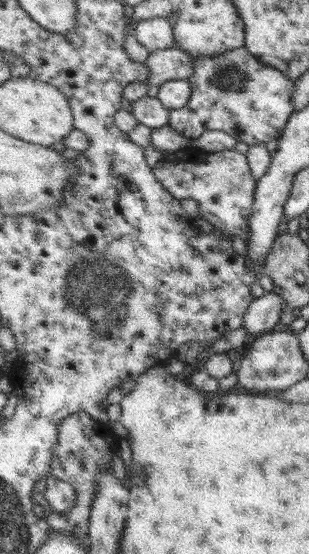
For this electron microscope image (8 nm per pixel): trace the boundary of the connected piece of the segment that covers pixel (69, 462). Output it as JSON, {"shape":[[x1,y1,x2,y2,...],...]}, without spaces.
{"shape":[[77,412,68,416,60,424,60,442,53,451,53,462,50,473,59,480,73,486,76,494,75,505,65,513,52,512,51,506,46,503,43,496,45,479,41,479,34,488,32,498,45,509,45,518,55,531,71,532,79,538,87,538,90,530,93,501,96,498,96,480,107,470,111,470,113,456,119,456,119,437,109,429,108,423,98,423,88,412]]}

